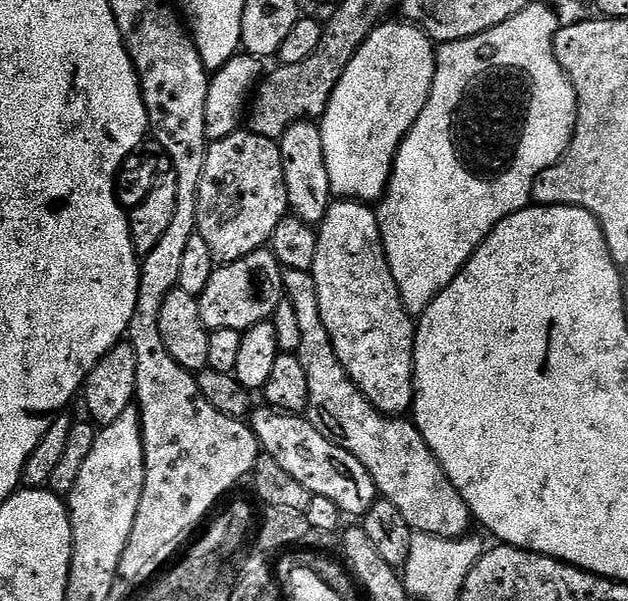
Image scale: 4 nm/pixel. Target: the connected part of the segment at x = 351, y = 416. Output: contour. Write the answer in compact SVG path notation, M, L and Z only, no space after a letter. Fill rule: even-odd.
M282 269L281 275L285 285L285 298L295 308L295 317L299 319L301 339L295 353L303 364L303 372L307 372L307 388L309 389L307 417L311 425L319 428L319 432L323 432L323 436L328 442L339 444L339 448L351 452L351 456L355 456L355 460L359 460L359 464L363 464L363 468L367 468L367 476L371 476L378 495L391 500L391 504L395 504L395 508L399 508L403 520L407 520L407 524L413 531L440 538L466 537L470 533L469 522L471 523L467 504L463 500L463 496L459 496L455 484L451 484L451 480L443 472L439 460L429 451L429 446L423 440L417 427L404 417L379 413L365 399L363 392L359 392L359 388L351 380L351 376L345 371L343 364L339 364L339 360L335 356L335 348L327 336L327 328L323 328L323 316L319 316L319 296L312 273Z

